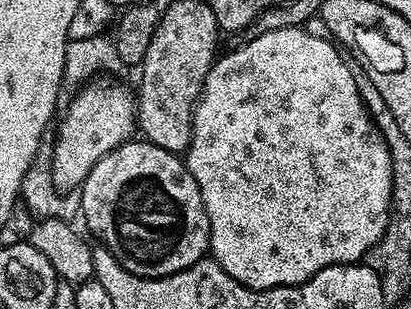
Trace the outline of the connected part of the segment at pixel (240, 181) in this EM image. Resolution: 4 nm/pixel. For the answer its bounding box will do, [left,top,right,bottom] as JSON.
[183,27,392,291]

